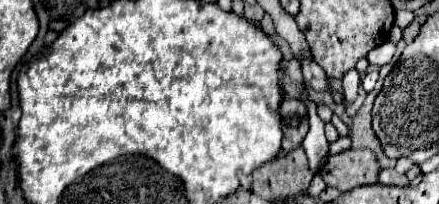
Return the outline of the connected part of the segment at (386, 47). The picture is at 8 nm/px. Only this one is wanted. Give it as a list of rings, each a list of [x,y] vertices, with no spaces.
[[[390,41],[382,43],[380,47],[374,47],[370,53],[368,53],[368,61],[370,65],[376,65],[376,67],[384,67],[386,63],[392,61],[392,55],[394,55],[394,45]]]

